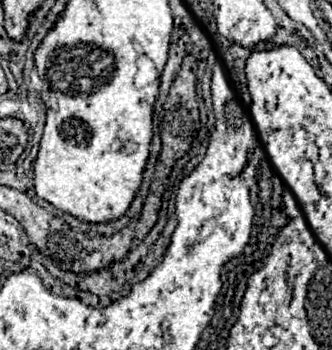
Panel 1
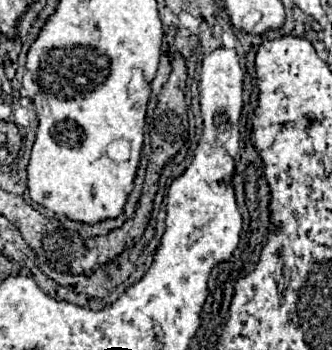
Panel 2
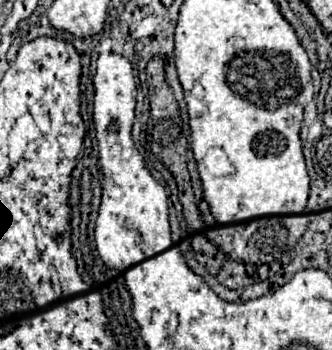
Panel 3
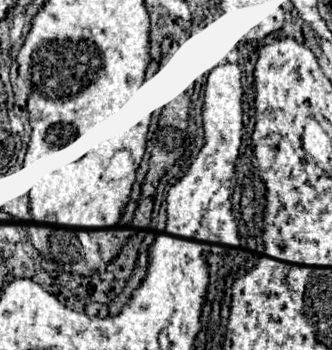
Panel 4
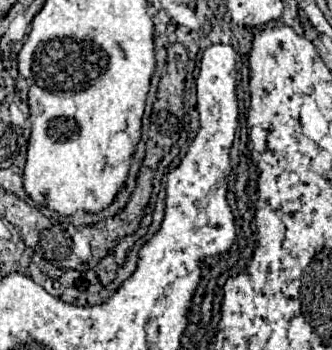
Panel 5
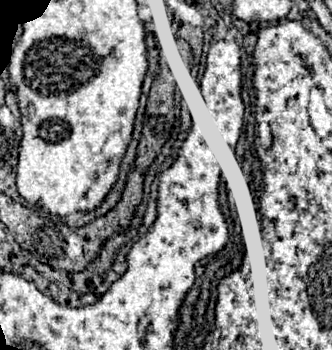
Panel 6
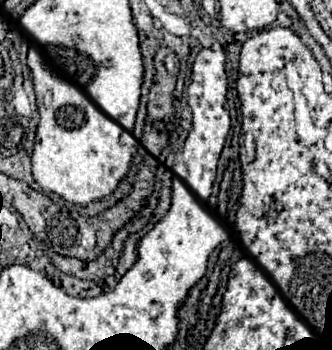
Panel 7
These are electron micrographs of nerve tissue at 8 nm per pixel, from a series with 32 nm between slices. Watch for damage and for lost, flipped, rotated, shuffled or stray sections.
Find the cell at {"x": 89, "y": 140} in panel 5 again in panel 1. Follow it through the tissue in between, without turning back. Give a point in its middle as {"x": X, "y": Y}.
{"x": 87, "y": 62}

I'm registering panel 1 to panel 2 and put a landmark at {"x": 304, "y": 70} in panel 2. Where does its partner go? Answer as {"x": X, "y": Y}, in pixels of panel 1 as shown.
{"x": 294, "y": 77}

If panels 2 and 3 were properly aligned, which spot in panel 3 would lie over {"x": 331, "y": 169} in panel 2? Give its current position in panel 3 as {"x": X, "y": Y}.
{"x": 3, "y": 178}

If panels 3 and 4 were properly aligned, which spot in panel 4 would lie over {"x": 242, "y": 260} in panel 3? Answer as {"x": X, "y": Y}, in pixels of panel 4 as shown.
{"x": 94, "y": 273}

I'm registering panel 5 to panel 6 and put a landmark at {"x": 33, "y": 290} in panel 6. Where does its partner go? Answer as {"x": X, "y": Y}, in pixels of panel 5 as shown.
{"x": 38, "y": 288}

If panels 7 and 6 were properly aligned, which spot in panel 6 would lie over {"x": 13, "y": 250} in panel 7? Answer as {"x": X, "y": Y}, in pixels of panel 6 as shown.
{"x": 0, "y": 260}

